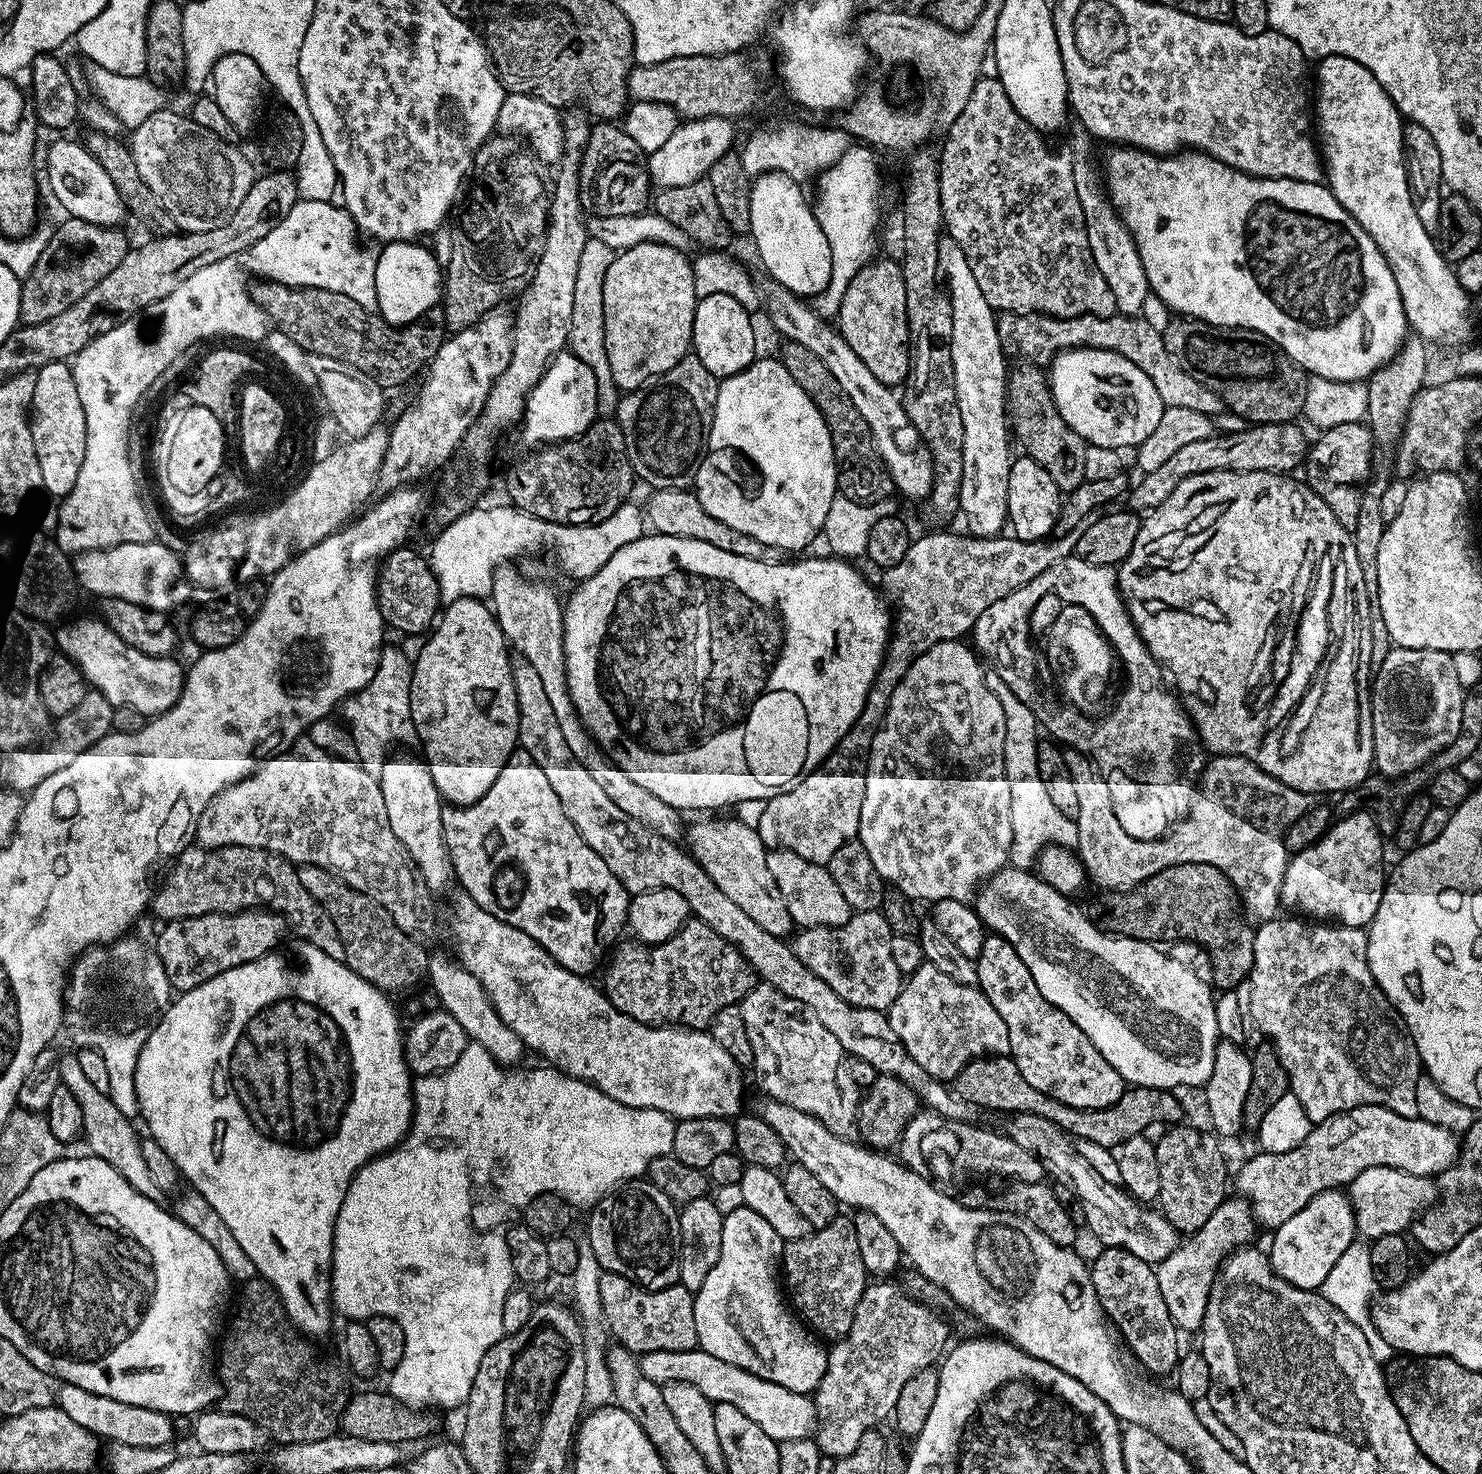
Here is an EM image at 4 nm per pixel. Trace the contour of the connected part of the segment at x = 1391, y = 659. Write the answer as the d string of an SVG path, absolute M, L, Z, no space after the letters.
M1389 647L1386 658L1371 677L1370 687L1372 758L1381 777L1407 778L1458 738L1466 690L1458 682L1453 653Z

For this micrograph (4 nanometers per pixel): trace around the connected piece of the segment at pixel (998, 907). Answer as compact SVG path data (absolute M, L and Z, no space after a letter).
M1011 866L1001 868L989 880L984 881L974 897L976 913L980 915L980 920L984 923L985 929L989 933L1000 936L1006 942L1010 942L1010 946L1014 946L1018 958L1022 958L1022 962L1026 962L1026 970L1030 970L1042 998L1046 998L1046 1002L1050 1002L1058 1010L1062 1010L1062 1014L1066 1014L1066 1018L1070 1018L1070 1022L1074 1022L1074 1026L1078 1026L1078 1030L1082 1030L1082 1034L1086 1034L1086 1038L1090 1038L1090 1042L1094 1042L1098 1054L1102 1054L1102 1058L1106 1058L1106 1062L1110 1062L1110 1066L1114 1066L1114 1070L1118 1070L1118 1074L1123 1078L1125 1085L1138 1088L1180 1090L1180 1087L1197 1087L1196 1089L1199 1089L1207 1084L1210 1078L1210 1070L1214 1070L1216 1045L1222 1036L1220 1020L1216 1017L1216 1000L1212 997L1212 992L1214 993L1213 985L1205 977L1204 981L1196 973L1196 968L1190 961L1163 952L1160 949L1163 947L1157 946L1151 940L1135 940L1125 936L1113 936L1111 932L1097 928L1085 909L1083 912L1082 909L1075 908L1072 904L1075 903L1069 897L1062 895L1058 890L1054 890L1054 886L1050 886L1031 871Z

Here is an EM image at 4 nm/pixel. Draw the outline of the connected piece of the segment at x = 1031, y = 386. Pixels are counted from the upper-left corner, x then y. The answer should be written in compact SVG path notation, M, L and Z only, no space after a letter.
M1031 362L1017 364L1020 365L1017 368L1015 365L1008 374L1008 418L1011 435L1015 443L1017 440L1024 447L1023 455L1038 462L1038 466L1042 466L1042 470L1046 470L1046 474L1054 478L1061 493L1070 493L1085 481L1084 440L1074 430L1070 430L1066 422L1062 422L1062 414L1058 414L1054 406L1045 373Z

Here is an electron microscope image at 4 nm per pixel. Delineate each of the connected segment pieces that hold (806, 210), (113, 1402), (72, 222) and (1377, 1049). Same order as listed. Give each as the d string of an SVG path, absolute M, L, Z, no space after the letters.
M761 172L752 180L750 194L750 239L756 243L756 252L769 272L771 279L801 298L815 298L826 290L832 273L832 255L830 242L826 242L826 234L822 234L822 226L818 226L813 205L804 197L801 181L794 180L781 172Z
M61 1383L58 1388L58 1407L73 1422L78 1422L78 1426L90 1430L98 1438L110 1440L112 1444L163 1449L174 1436L175 1423L164 1412L150 1410L148 1407L130 1406L129 1403L118 1402L117 1399L90 1394L90 1390L82 1390L82 1386Z
M64 218L55 225L55 232L42 256L34 264L20 286L20 324L50 322L62 310L70 310L78 298L90 294L118 262L128 253L130 241L120 233L119 227L107 228L85 220Z
M1303 919L1296 920L1272 920L1263 921L1261 928L1255 929L1254 938L1254 966L1252 974L1246 981L1248 996L1246 1003L1250 1006L1250 1014L1255 1031L1260 1031L1261 1037L1267 1038L1275 1048L1278 1058L1288 1075L1288 1086L1291 1095L1302 1102L1302 1110L1306 1110L1306 1118L1313 1125L1322 1123L1339 1112L1345 1112L1348 1108L1358 1106L1382 1106L1386 1110L1394 1110L1394 1114L1402 1114L1406 1118L1415 1120L1418 1117L1418 1101L1414 1098L1414 1086L1418 1086L1418 1078L1422 1074L1422 1065L1418 1046L1414 1038L1407 1030L1401 1027L1401 1019L1392 1003L1386 998L1384 991L1377 986L1374 974L1368 965L1368 934L1363 928L1346 928L1333 926L1328 922L1305 922Z

